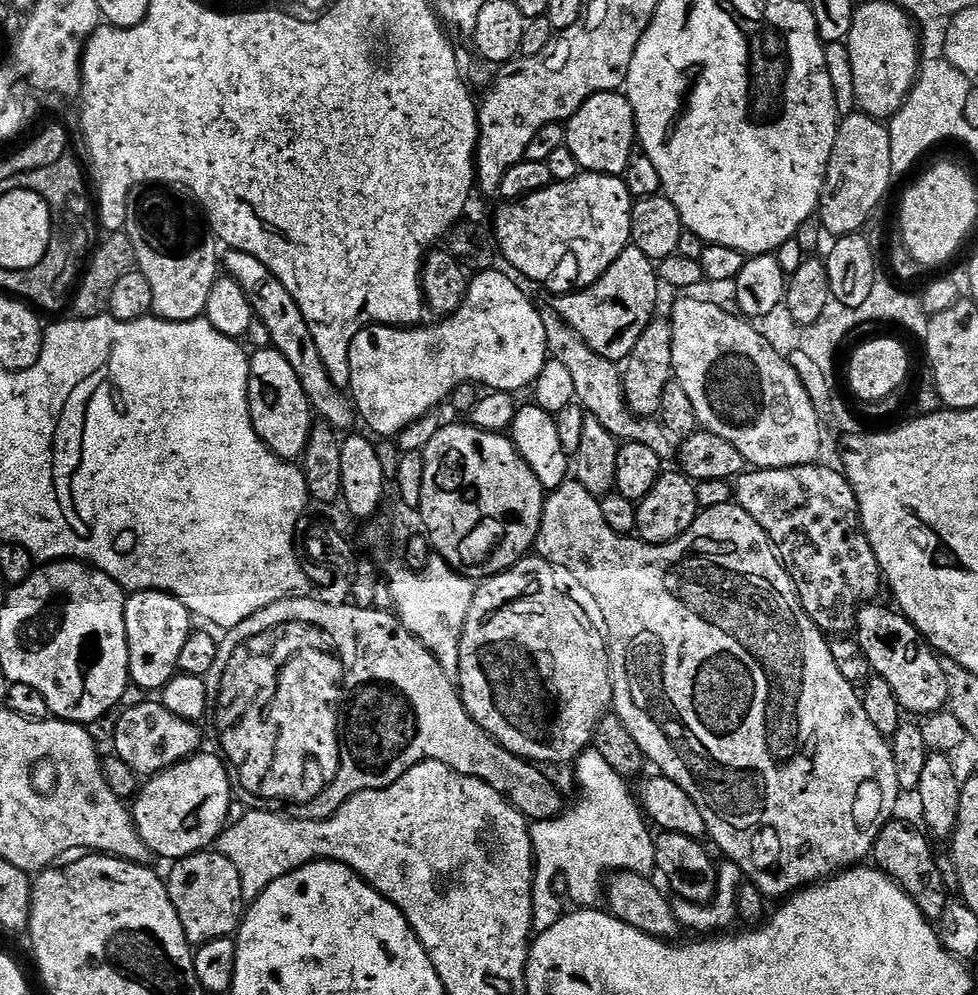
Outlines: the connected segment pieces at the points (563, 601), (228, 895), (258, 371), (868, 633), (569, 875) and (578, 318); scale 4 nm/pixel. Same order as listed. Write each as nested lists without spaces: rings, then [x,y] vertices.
[[[539,554],[529,555],[516,563],[513,568],[507,568],[497,576],[489,576],[475,589],[471,617],[465,622],[465,628],[461,634],[458,691],[460,700],[464,703],[464,709],[468,712],[468,717],[487,736],[491,736],[501,748],[513,752],[521,760],[529,761],[536,766],[545,766],[544,764],[571,765],[592,744],[596,725],[612,707],[608,637],[605,630],[600,629],[600,620],[602,624],[602,613],[594,594],[590,594],[590,590],[586,590],[586,586],[582,586],[582,582],[578,582],[573,576],[563,576],[561,569],[557,568],[555,564],[551,564],[549,560],[541,558]]]
[[[215,850],[195,852],[175,861],[166,875],[170,902],[182,922],[188,943],[201,946],[224,937],[231,937],[239,929],[246,912],[244,892],[240,888],[240,875],[234,864]]]
[[[275,347],[252,352],[248,362],[248,413],[261,442],[282,459],[296,462],[304,455],[314,427],[314,413],[298,374]]]
[[[867,604],[859,610],[854,625],[854,637],[872,671],[890,686],[899,707],[917,718],[925,718],[947,707],[947,678],[939,657],[929,647],[920,632],[903,613]]]
[[[606,763],[606,774],[602,774],[602,778],[591,778],[594,794],[578,801],[573,808],[571,805],[554,819],[535,821],[529,827],[533,881],[537,884],[532,893],[532,927],[537,933],[550,929],[564,915],[559,898],[548,885],[554,877],[561,875],[568,880],[579,907],[592,908],[599,896],[601,899],[606,875],[626,871],[649,877],[655,873],[655,837],[650,834],[644,814],[627,784],[627,779]]]
[[[632,244],[590,287],[555,297],[552,309],[596,355],[617,363],[627,359],[654,318],[658,288],[655,263]]]

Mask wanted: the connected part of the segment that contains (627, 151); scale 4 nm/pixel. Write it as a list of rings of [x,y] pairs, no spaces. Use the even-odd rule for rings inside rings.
[[[603,92],[602,94],[594,94],[590,97],[572,115],[572,119],[567,121],[564,144],[584,172],[601,172],[604,176],[623,177],[625,175],[624,171],[628,168],[628,163],[632,160],[632,147],[635,149],[638,144],[634,110],[630,106],[627,95],[620,92]]]

